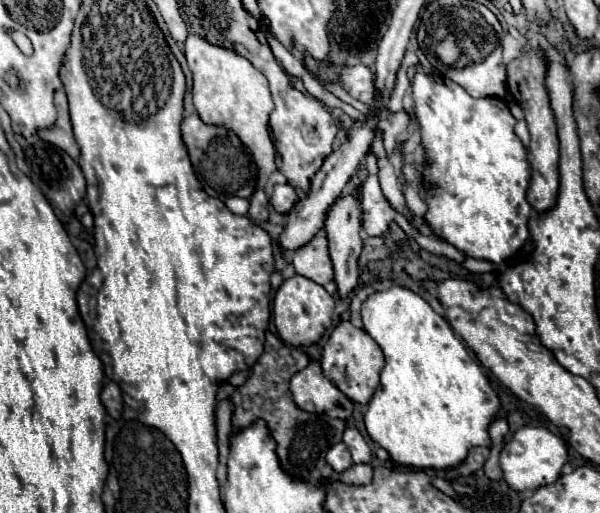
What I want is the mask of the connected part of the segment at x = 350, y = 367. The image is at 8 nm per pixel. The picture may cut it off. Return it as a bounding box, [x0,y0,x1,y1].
[321,321,385,405]

